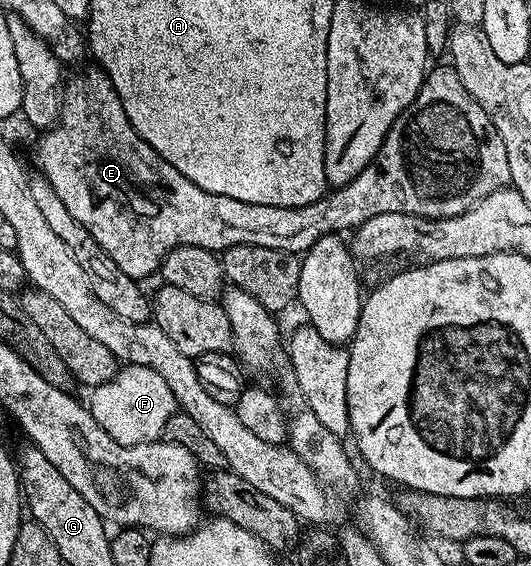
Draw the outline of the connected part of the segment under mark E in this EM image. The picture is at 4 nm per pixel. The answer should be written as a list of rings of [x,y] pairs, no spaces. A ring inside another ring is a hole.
[[[451,66],[437,68],[434,72],[432,69],[426,75],[425,80],[421,84],[419,94],[413,99],[411,106],[404,108],[399,114],[399,118],[395,118],[391,130],[387,130],[385,141],[381,143],[381,148],[377,151],[377,156],[359,175],[351,178],[351,182],[334,187],[332,191],[322,196],[314,204],[295,204],[293,208],[287,208],[284,204],[239,202],[239,198],[227,198],[227,194],[211,194],[207,190],[195,186],[195,182],[191,182],[191,178],[179,174],[179,170],[175,170],[175,166],[171,166],[171,162],[163,159],[133,129],[131,122],[127,118],[127,110],[123,110],[123,102],[115,90],[111,78],[108,74],[102,72],[100,67],[92,67],[87,69],[86,72],[79,73],[78,76],[71,77],[70,80],[68,77],[67,83],[63,88],[61,114],[57,118],[57,123],[52,128],[42,131],[38,135],[41,136],[37,140],[37,164],[41,167],[38,169],[40,175],[44,176],[47,182],[51,182],[55,194],[59,194],[59,199],[63,202],[63,206],[67,206],[70,214],[75,217],[75,222],[79,222],[79,226],[87,226],[91,238],[95,238],[95,242],[99,242],[99,246],[103,246],[103,250],[112,258],[115,266],[119,266],[119,270],[123,270],[123,274],[127,274],[132,280],[138,282],[144,281],[144,276],[149,276],[152,272],[154,275],[161,267],[161,259],[171,250],[175,250],[175,246],[183,246],[184,244],[187,246],[203,246],[203,250],[211,250],[220,254],[227,251],[231,246],[250,244],[251,246],[267,246],[267,250],[283,250],[284,252],[303,254],[319,238],[330,234],[345,234],[345,231],[348,233],[350,230],[356,230],[363,222],[367,222],[367,218],[375,218],[375,214],[415,214],[416,216],[429,216],[433,220],[438,220],[444,216],[458,216],[471,206],[478,204],[483,198],[487,198],[487,194],[491,194],[496,188],[506,187],[510,183],[509,167],[507,166],[507,146],[503,146],[503,138],[499,138],[499,130],[495,130],[495,126],[491,122],[491,118],[483,110],[483,106],[479,106],[479,102],[475,102],[475,98],[471,98],[471,94],[463,86],[459,74]]]

